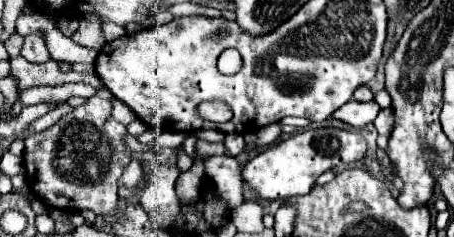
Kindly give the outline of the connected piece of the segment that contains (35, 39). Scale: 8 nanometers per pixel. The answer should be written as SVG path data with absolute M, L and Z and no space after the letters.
M27 35L25 45L21 49L21 57L25 57L31 63L47 63L49 51L45 47L45 41L41 35Z

